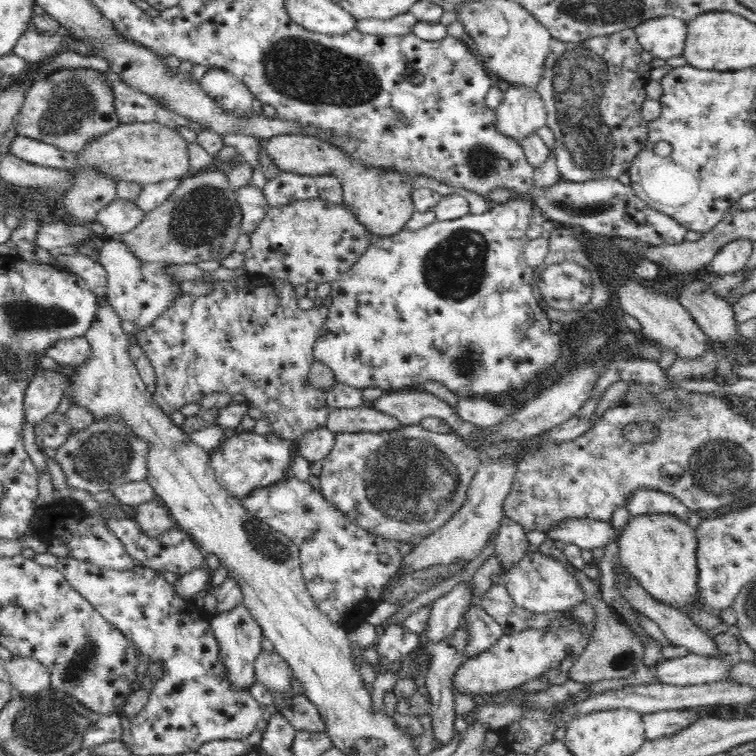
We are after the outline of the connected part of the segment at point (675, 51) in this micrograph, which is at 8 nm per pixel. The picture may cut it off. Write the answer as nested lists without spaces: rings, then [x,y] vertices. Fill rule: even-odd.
[[[674,16],[648,19],[632,28],[640,46],[656,58],[681,56],[687,23]]]

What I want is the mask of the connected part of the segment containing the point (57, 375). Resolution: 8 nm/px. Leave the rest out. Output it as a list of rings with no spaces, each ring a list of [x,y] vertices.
[[[45,369],[31,380],[24,391],[25,422],[36,426],[57,410],[64,392],[64,375],[57,370]]]

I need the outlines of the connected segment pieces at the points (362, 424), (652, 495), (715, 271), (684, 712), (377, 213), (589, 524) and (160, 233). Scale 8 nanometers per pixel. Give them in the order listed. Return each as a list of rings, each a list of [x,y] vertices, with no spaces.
[[[364,404],[354,408],[334,408],[328,414],[325,424],[336,435],[342,432],[380,432],[384,429],[397,429],[399,426],[394,417]]]
[[[640,488],[632,494],[627,508],[632,517],[642,514],[671,514],[686,524],[690,522],[692,516],[692,511],[674,496],[645,488]]]
[[[735,238],[718,249],[708,268],[712,275],[725,275],[743,269],[752,252],[752,240]]]
[[[701,706],[669,708],[642,714],[646,740],[658,740],[675,735],[702,717],[711,715],[711,708]]]
[[[281,133],[280,136],[272,136],[263,143],[270,159],[281,171],[310,177],[329,174],[339,178],[343,186],[345,208],[352,212],[358,223],[372,236],[372,240],[398,234],[405,229],[415,212],[411,199],[411,175],[381,168],[366,168],[352,162],[328,142],[312,135]]]
[[[568,519],[552,526],[546,533],[554,541],[574,543],[591,551],[606,548],[619,538],[616,528],[610,522],[592,519]]]
[[[209,169],[190,173],[182,177],[172,194],[160,205],[148,212],[133,230],[117,236],[119,241],[138,260],[149,263],[196,264],[204,260],[217,260],[234,251],[235,243],[242,233],[242,213],[235,199],[235,188],[231,187],[222,171]]]

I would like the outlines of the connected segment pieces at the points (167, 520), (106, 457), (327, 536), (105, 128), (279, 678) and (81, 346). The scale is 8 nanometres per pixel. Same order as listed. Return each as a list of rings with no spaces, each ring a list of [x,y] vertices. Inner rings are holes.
[[[158,499],[139,504],[134,514],[137,527],[150,538],[160,538],[168,530],[176,526],[169,512]]]
[[[117,419],[93,420],[84,430],[70,435],[57,448],[54,462],[62,468],[68,487],[92,495],[113,491],[118,485],[128,481],[144,479],[147,473],[147,452],[147,444],[136,439],[123,422]]]
[[[291,474],[279,483],[258,488],[240,503],[258,519],[292,539],[299,548],[306,591],[323,614],[346,632],[364,622],[366,612],[380,603],[384,586],[402,564],[400,543],[358,528],[324,500],[319,487],[314,488]]]
[[[64,68],[28,90],[23,106],[14,118],[14,129],[19,136],[76,154],[90,140],[121,125],[114,104],[112,89],[94,69]]]
[[[263,649],[255,658],[256,678],[270,692],[281,692],[285,696],[291,696],[292,670],[289,664],[274,652],[265,652]]]
[[[85,336],[57,340],[44,350],[44,357],[62,366],[80,366],[88,360],[90,354],[90,343]]]

